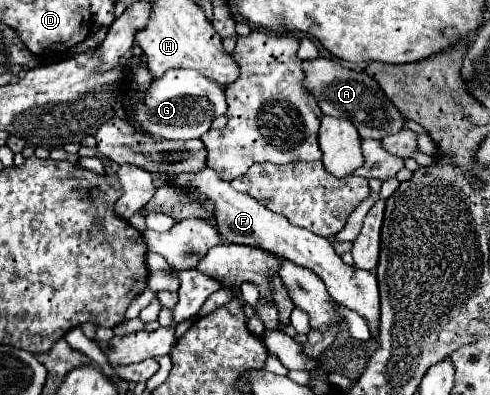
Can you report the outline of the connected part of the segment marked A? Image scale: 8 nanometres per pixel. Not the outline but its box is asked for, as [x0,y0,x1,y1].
[303,58,403,140]

